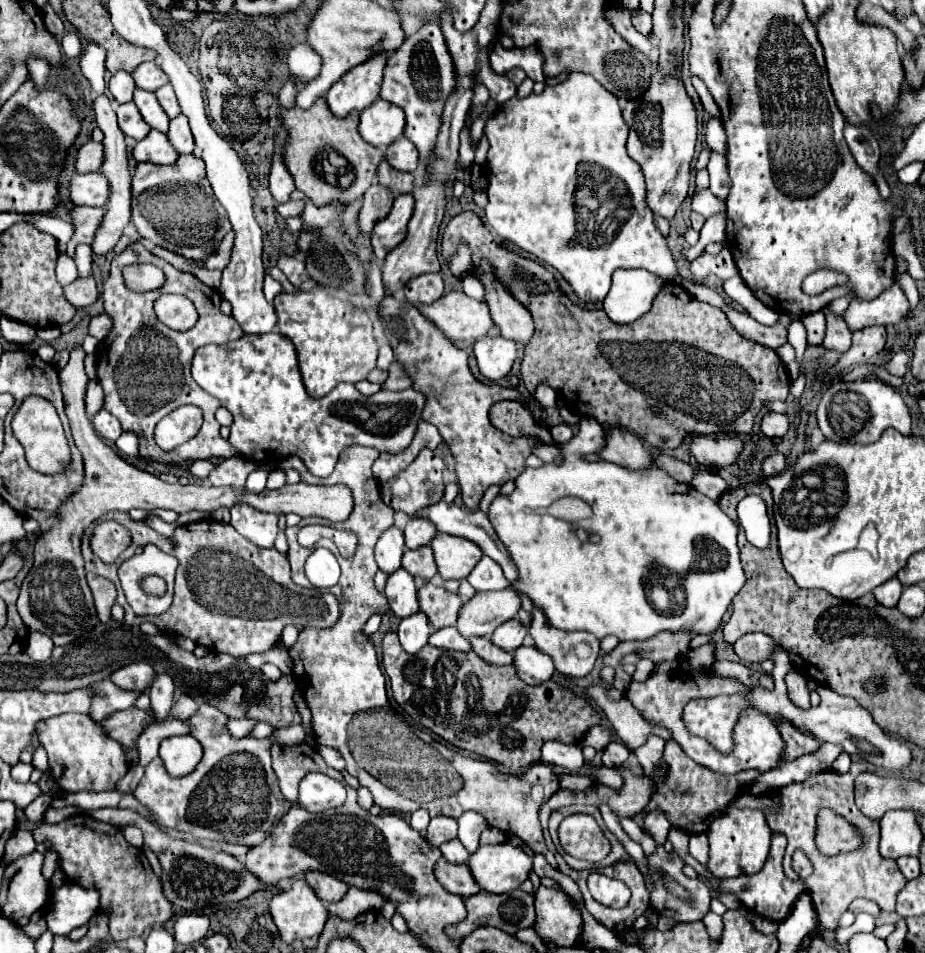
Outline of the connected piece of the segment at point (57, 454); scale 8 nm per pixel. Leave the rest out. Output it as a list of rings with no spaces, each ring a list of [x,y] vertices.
[[[36,396],[26,398],[24,404],[20,406],[18,414],[12,420],[12,430],[14,430],[14,436],[20,440],[20,444],[24,446],[26,460],[34,470],[38,470],[42,474],[56,474],[68,464],[70,448],[68,448],[60,418],[58,418],[56,410],[52,408],[52,404],[46,402],[44,398],[36,398]]]

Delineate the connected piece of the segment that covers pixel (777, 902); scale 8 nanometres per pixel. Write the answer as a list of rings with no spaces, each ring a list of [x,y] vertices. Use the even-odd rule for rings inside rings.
[[[772,832],[772,846],[770,846],[770,854],[768,860],[764,862],[762,870],[750,876],[740,876],[740,878],[730,878],[730,880],[722,880],[722,884],[718,886],[718,890],[712,890],[712,898],[718,898],[718,894],[730,892],[738,898],[738,902],[748,908],[752,914],[768,918],[772,922],[782,922],[784,918],[788,918],[796,898],[804,892],[804,880],[800,878],[798,882],[792,882],[786,878],[784,870],[782,870],[782,854],[786,850],[786,838],[782,834],[774,834]]]

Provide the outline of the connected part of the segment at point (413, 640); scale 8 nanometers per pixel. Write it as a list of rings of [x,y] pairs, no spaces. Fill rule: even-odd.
[[[416,612],[408,618],[404,618],[398,626],[400,644],[408,654],[416,654],[420,648],[424,648],[424,644],[428,644],[430,632],[432,632],[432,628],[428,624],[426,614],[422,614],[422,612]]]

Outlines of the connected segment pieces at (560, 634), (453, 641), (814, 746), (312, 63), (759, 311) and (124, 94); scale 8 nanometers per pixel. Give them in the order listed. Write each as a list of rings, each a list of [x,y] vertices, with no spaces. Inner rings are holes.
[[[536,608],[532,614],[530,636],[532,636],[534,644],[552,658],[554,668],[564,676],[572,676],[572,678],[588,676],[600,654],[600,640],[596,636],[592,636],[588,632],[556,630],[554,626],[548,624],[544,614]],[[580,642],[588,644],[592,648],[588,658],[576,656],[576,644],[580,644]]]
[[[444,628],[444,630],[432,632],[430,644],[442,650],[460,650],[460,652],[470,650],[470,640],[464,638],[456,628]]]
[[[776,722],[776,726],[778,726],[780,736],[784,738],[784,744],[786,744],[782,762],[790,762],[804,754],[814,754],[820,748],[820,742],[816,738],[798,732],[790,722]]]
[[[298,44],[298,46],[290,48],[288,66],[290,66],[290,74],[296,78],[298,86],[304,88],[310,80],[314,80],[320,74],[322,60],[308,44]]]
[[[738,274],[736,277],[732,277],[723,281],[723,289],[726,290],[726,294],[738,302],[754,320],[766,324],[766,326],[772,326],[780,320],[780,314],[770,310],[768,306],[764,306],[752,292],[750,288],[746,286],[746,282]]]
[[[116,72],[110,82],[108,82],[108,90],[114,96],[116,102],[130,102],[132,100],[132,92],[134,92],[136,84],[134,78],[128,72]]]

